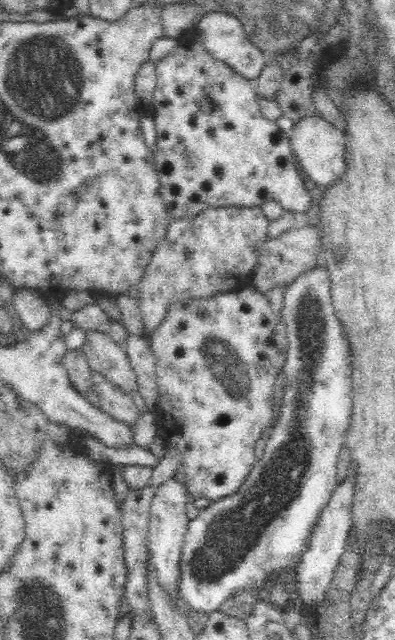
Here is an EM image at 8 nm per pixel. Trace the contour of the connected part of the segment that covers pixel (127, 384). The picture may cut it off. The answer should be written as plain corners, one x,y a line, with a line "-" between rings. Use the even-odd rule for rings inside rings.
97,328
84,331
85,344
81,349
91,370
101,373
128,393
136,390
137,383
125,347
118,345
109,333
99,332

